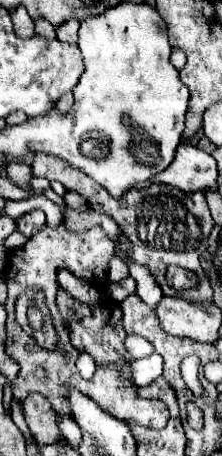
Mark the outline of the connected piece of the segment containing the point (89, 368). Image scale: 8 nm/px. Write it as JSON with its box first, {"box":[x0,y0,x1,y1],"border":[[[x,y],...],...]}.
{"box":[77,354,97,380],"border":[[[81,354],[81,356],[79,356],[77,368],[79,368],[79,374],[81,374],[85,380],[91,380],[91,378],[95,376],[95,370],[97,370],[97,366],[95,366],[95,362],[93,362],[93,358],[91,358],[89,354]]]}

